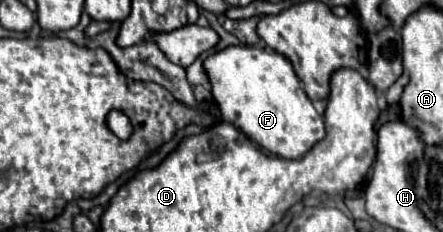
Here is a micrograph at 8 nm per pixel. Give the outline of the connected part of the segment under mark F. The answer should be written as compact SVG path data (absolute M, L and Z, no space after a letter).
M247 44L227 46L203 60L203 68L211 82L211 94L225 122L237 126L267 152L281 158L301 158L323 136L323 118L307 98L293 64L271 48L255 48Z

